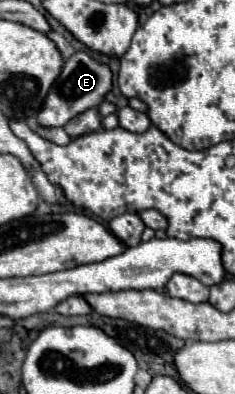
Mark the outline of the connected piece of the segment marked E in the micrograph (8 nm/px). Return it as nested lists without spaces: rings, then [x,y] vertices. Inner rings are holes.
[[[77,51],[75,55],[71,55],[65,61],[63,71],[61,71],[59,79],[53,83],[53,87],[49,89],[49,95],[45,99],[43,109],[39,111],[37,119],[45,127],[63,127],[69,119],[81,115],[81,111],[99,107],[99,103],[105,99],[105,95],[111,89],[113,89],[113,73],[111,73],[109,65],[95,61],[85,51]]]

